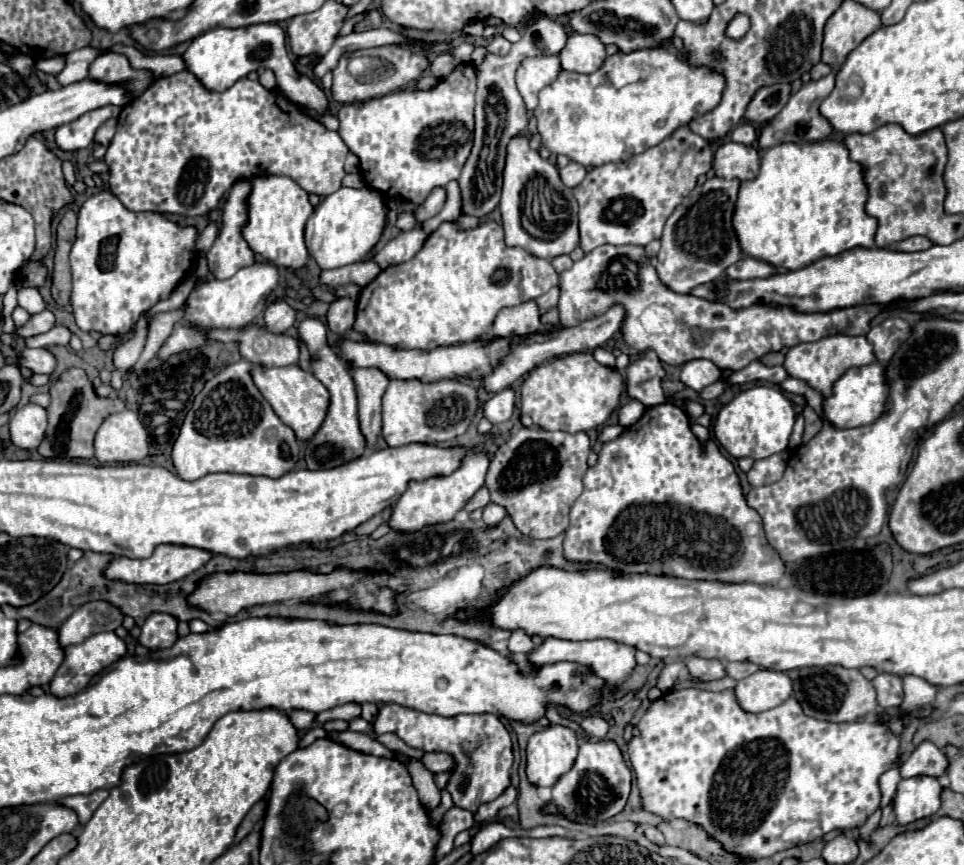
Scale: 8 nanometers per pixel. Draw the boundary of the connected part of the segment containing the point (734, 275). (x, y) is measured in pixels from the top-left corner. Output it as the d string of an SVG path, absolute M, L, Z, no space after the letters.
M744 256L742 260L738 260L738 264L732 264L730 268L726 268L726 276L732 278L732 280L750 280L750 278L766 278L770 274L774 274L776 268L762 262L762 260L756 260L756 258L750 258L750 256Z

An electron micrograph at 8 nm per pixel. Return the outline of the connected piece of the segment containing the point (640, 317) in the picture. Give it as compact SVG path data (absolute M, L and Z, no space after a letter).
M604 244L588 252L582 260L574 262L570 270L560 274L560 324L578 326L584 320L604 314L614 304L624 304L628 316L622 326L624 342L636 350L656 350L658 358L672 366L696 358L708 358L718 368L742 370L750 362L762 358L768 352L778 352L784 346L796 346L802 342L820 340L826 334L866 334L870 320L884 310L882 304L852 306L832 312L804 314L786 306L752 306L744 310L732 310L722 302L712 302L688 294L674 294L666 290L656 278L652 264L646 264L648 256L644 246L612 246Z

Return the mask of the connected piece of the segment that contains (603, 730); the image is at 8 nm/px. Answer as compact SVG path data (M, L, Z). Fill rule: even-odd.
M586 716L582 722L580 722L580 728L590 736L590 738L606 738L608 734L608 722L600 716Z

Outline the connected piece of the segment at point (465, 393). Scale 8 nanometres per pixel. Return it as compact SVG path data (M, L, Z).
M392 380L382 400L382 438L388 446L446 442L462 436L480 414L480 408L478 388L460 380L440 380L432 384L422 384L418 380Z

